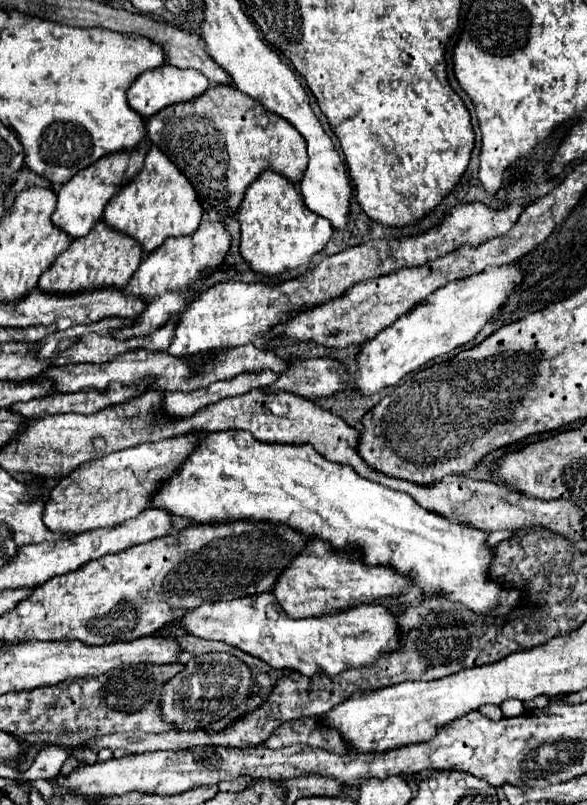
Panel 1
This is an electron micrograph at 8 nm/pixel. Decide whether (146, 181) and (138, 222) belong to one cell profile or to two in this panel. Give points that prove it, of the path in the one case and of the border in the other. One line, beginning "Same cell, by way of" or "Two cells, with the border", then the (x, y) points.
Same cell, by way of (142, 215)

